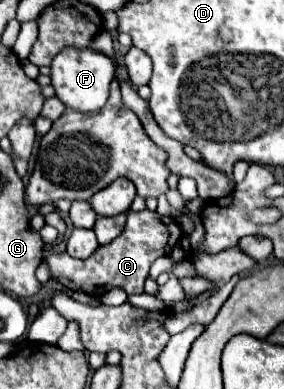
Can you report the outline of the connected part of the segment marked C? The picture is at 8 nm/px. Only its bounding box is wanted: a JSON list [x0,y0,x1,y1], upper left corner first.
[46,210,182,296]

